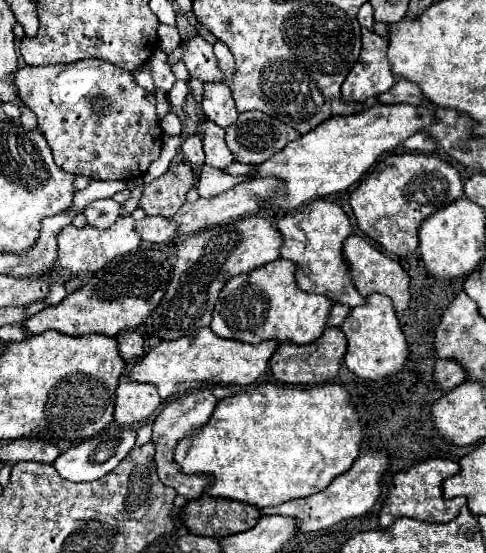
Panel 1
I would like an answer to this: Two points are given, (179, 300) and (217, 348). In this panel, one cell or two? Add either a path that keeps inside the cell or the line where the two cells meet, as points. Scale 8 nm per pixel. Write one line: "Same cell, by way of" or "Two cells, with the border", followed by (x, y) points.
Two cells, with the border (158, 339), (166, 341), (176, 340), (180, 337), (191, 335), (192, 333), (197, 332), (198, 329), (210, 326)

